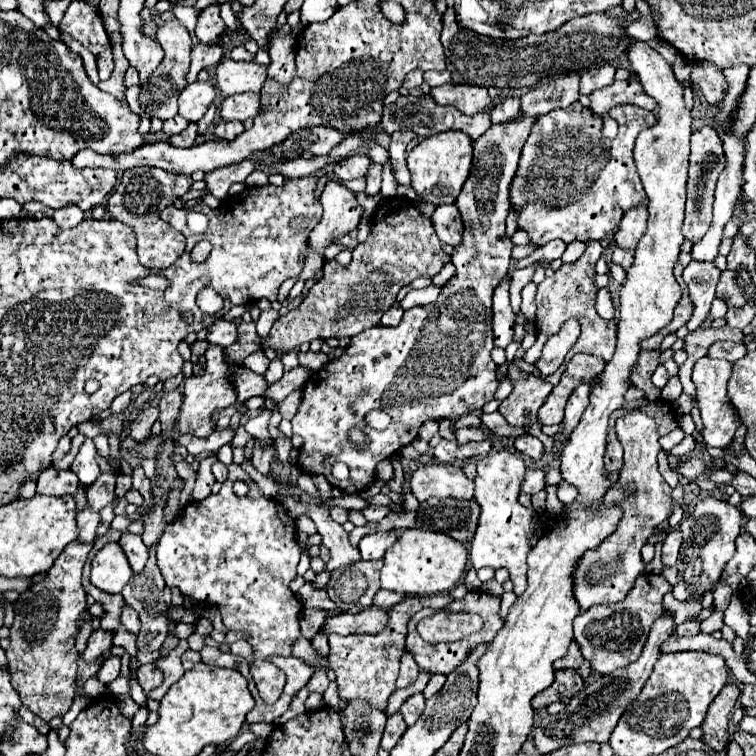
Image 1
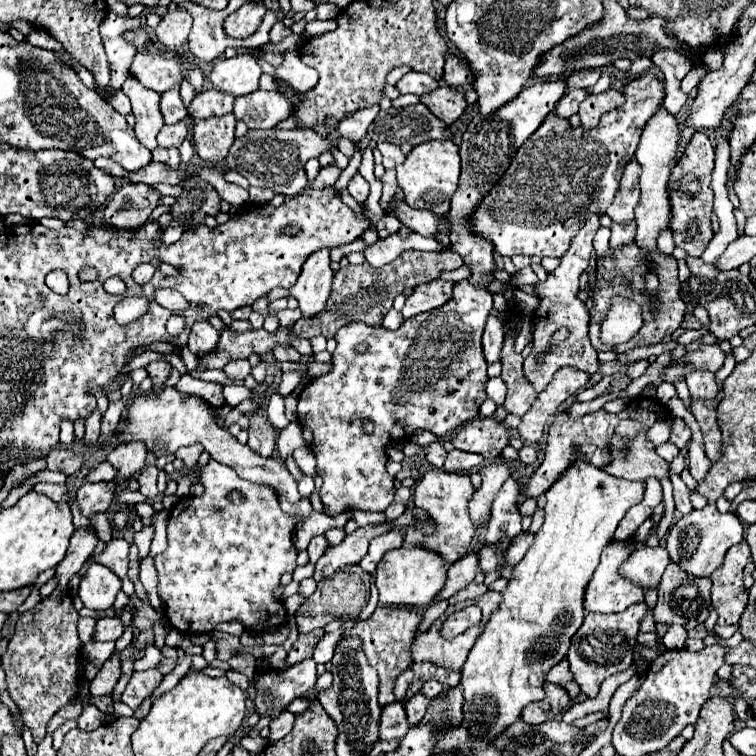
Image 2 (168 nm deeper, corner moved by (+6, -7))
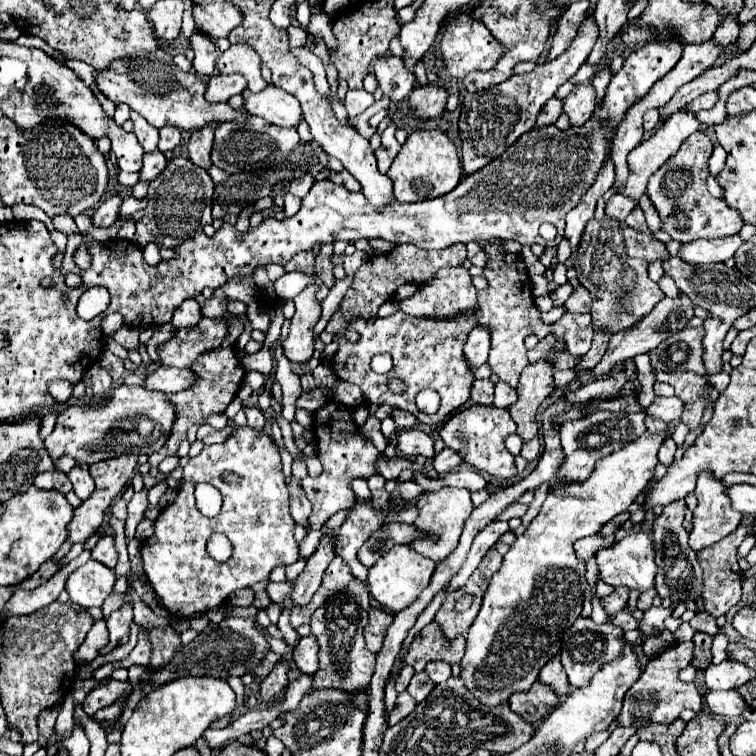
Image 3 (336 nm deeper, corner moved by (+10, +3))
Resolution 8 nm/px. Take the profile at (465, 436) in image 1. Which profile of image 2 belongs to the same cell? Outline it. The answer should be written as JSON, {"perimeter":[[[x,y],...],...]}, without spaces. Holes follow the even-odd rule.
{"perimeter":[[[477,416],[461,428],[451,444],[453,448],[481,454],[485,460],[497,460],[501,458],[503,448],[509,444],[509,430],[495,418]]]}

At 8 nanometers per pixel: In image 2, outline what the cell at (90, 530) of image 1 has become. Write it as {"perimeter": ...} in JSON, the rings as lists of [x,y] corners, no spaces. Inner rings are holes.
{"perimeter":[[[97,482],[97,484],[83,484],[77,490],[77,502],[81,506],[81,512],[85,516],[91,516],[95,512],[107,512],[111,506],[115,486],[111,482]]]}

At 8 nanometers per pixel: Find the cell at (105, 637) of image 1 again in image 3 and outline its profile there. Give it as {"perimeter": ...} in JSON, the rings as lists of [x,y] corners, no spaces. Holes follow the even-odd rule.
{"perimeter":[[[111,594],[105,602],[103,602],[103,606],[101,606],[101,610],[103,610],[103,618],[107,620],[109,618],[109,614],[113,612],[113,610],[119,610],[119,606],[121,606],[121,602],[123,602],[123,596],[121,594]]]}

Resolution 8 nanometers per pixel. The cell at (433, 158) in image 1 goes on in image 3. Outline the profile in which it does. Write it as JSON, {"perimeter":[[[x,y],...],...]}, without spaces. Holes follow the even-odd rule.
{"perimeter":[[[417,130],[407,136],[407,142],[399,150],[397,158],[393,160],[387,176],[393,180],[395,198],[399,202],[423,202],[451,192],[459,184],[463,170],[461,170],[457,148],[445,132]]]}

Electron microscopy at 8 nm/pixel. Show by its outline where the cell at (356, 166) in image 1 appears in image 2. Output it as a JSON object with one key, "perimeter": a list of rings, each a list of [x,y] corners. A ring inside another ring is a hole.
{"perimeter":[[[325,166],[325,168],[319,170],[317,178],[311,182],[311,188],[315,188],[315,190],[329,188],[329,186],[335,184],[335,180],[339,178],[339,174],[341,174],[341,168],[337,168],[337,166]]]}

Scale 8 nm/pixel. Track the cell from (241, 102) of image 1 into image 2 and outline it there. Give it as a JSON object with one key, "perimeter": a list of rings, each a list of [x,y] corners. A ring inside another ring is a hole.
{"perimeter":[[[257,90],[237,98],[233,114],[237,120],[243,120],[247,128],[275,128],[293,114],[293,106],[279,92]]]}

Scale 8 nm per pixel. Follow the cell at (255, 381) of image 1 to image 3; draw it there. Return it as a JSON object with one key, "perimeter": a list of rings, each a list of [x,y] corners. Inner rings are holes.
{"perimeter":[[[161,366],[155,374],[145,380],[145,388],[161,390],[167,394],[189,390],[197,382],[197,374],[193,370],[179,370],[171,366]]]}

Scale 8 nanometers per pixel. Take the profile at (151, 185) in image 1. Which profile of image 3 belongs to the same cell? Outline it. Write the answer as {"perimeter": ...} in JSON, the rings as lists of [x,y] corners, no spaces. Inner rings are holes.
{"perimeter":[[[113,194],[109,196],[95,212],[93,212],[93,222],[95,226],[111,226],[117,216],[119,216],[119,210],[121,210],[121,204],[123,204],[125,196],[123,194]]]}

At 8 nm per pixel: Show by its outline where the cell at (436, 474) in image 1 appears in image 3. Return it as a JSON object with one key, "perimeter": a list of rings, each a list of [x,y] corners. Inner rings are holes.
{"perimeter":[[[443,486],[439,490],[431,490],[431,492],[423,492],[417,502],[415,502],[417,510],[419,510],[419,516],[417,520],[413,522],[413,526],[423,532],[425,536],[423,538],[415,538],[409,546],[431,558],[433,562],[441,562],[445,556],[449,556],[455,548],[457,548],[457,542],[459,542],[459,536],[463,532],[463,526],[465,526],[465,520],[471,516],[471,512],[475,510],[471,498],[469,498],[469,490],[467,488],[453,488],[453,486]]]}

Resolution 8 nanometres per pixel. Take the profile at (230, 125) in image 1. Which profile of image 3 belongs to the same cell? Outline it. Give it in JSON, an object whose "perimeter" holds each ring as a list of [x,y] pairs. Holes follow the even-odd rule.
{"perimeter":[[[211,122],[199,130],[195,130],[189,138],[187,150],[189,150],[189,160],[201,168],[211,166],[211,148],[213,148],[213,138],[219,122]]]}

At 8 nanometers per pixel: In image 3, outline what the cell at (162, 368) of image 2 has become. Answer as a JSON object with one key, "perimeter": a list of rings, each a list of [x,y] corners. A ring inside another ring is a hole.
{"perimeter":[[[121,326],[119,332],[115,332],[115,342],[121,344],[127,350],[139,350],[141,342],[139,342],[139,330],[137,328],[129,328],[129,326]]]}

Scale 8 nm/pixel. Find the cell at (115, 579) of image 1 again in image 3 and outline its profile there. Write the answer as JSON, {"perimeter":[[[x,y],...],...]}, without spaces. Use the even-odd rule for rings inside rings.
{"perimeter":[[[91,558],[87,564],[77,568],[67,578],[65,588],[69,590],[71,602],[89,608],[101,606],[101,602],[113,592],[113,584],[115,584],[113,570]]]}

